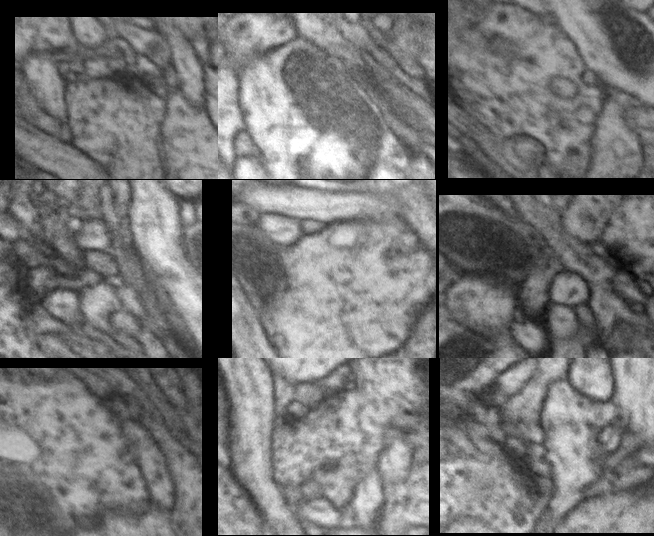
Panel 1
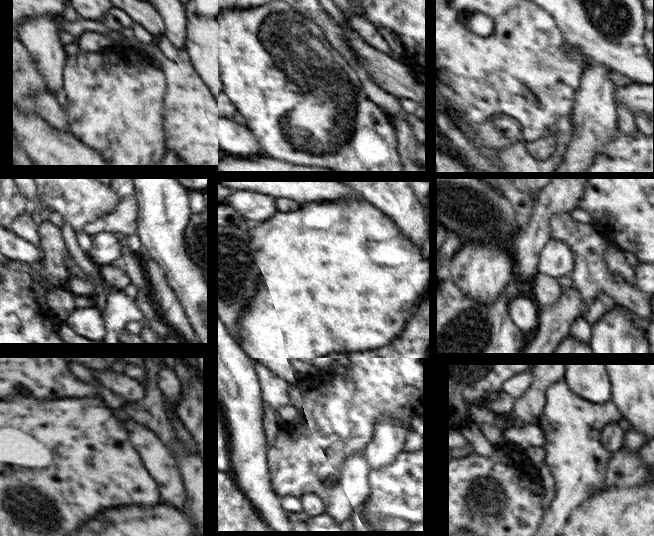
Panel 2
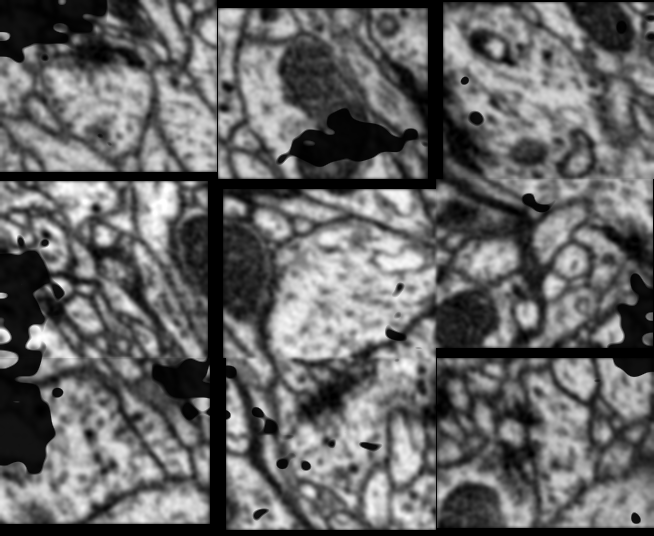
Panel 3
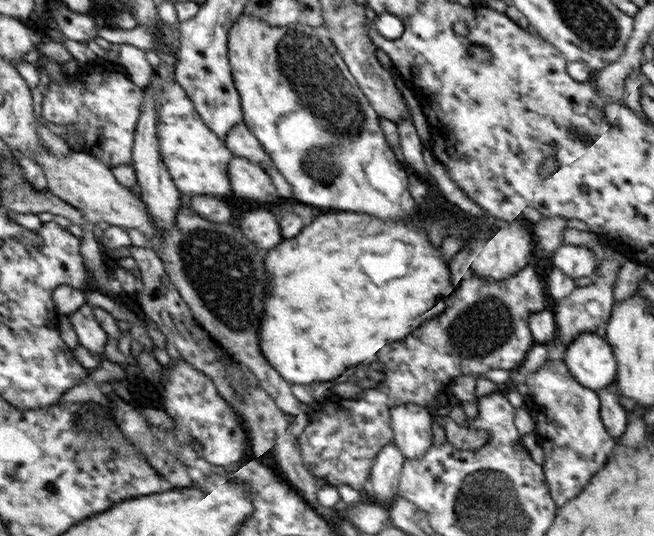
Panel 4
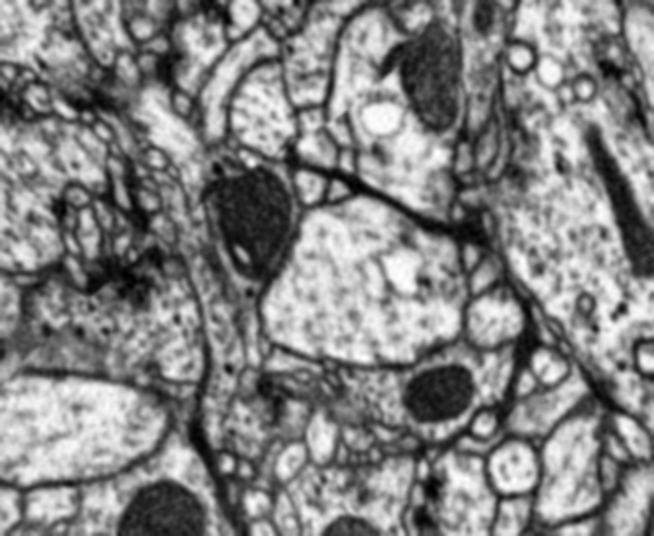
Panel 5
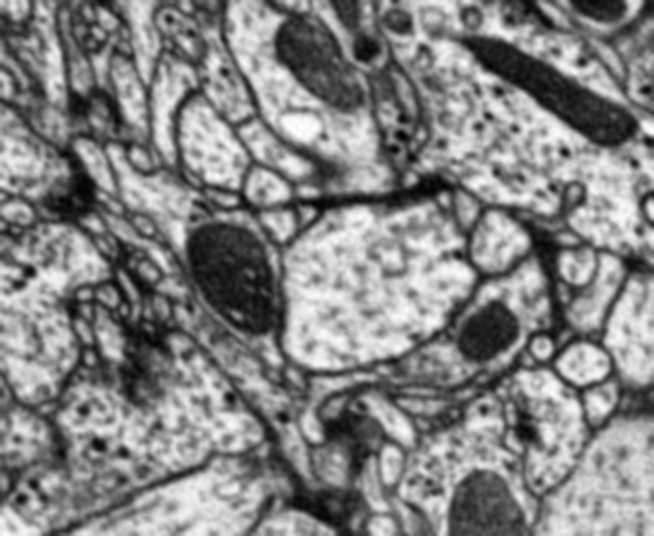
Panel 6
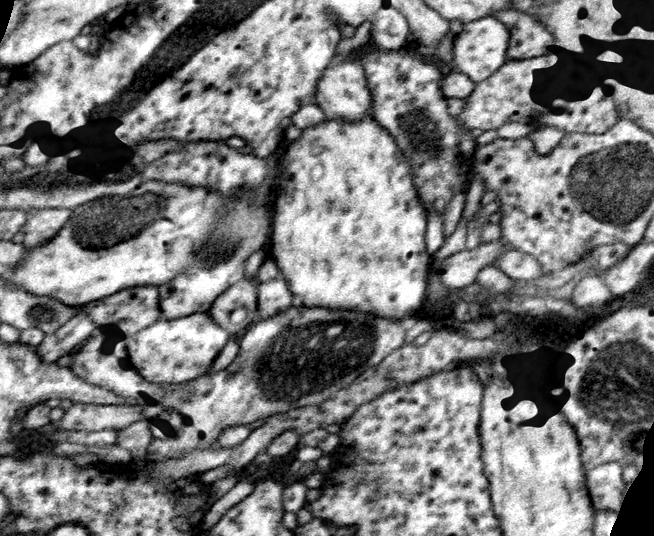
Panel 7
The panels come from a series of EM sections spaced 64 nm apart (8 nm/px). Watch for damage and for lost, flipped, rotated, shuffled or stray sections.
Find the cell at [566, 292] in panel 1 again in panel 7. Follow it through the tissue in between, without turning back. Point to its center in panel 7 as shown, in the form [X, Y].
[390, 29]

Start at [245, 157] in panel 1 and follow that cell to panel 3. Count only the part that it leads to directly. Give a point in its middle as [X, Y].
[250, 169]

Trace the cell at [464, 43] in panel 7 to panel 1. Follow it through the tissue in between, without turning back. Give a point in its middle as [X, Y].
[590, 373]

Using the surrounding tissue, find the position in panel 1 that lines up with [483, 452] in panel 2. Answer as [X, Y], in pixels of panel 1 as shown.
[479, 445]

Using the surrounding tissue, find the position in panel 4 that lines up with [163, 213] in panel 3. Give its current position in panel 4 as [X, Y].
[167, 225]

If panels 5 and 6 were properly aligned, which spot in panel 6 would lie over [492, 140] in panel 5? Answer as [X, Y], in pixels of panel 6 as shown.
[411, 103]

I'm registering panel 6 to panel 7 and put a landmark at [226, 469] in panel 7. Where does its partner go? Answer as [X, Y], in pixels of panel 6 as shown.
[116, 225]

